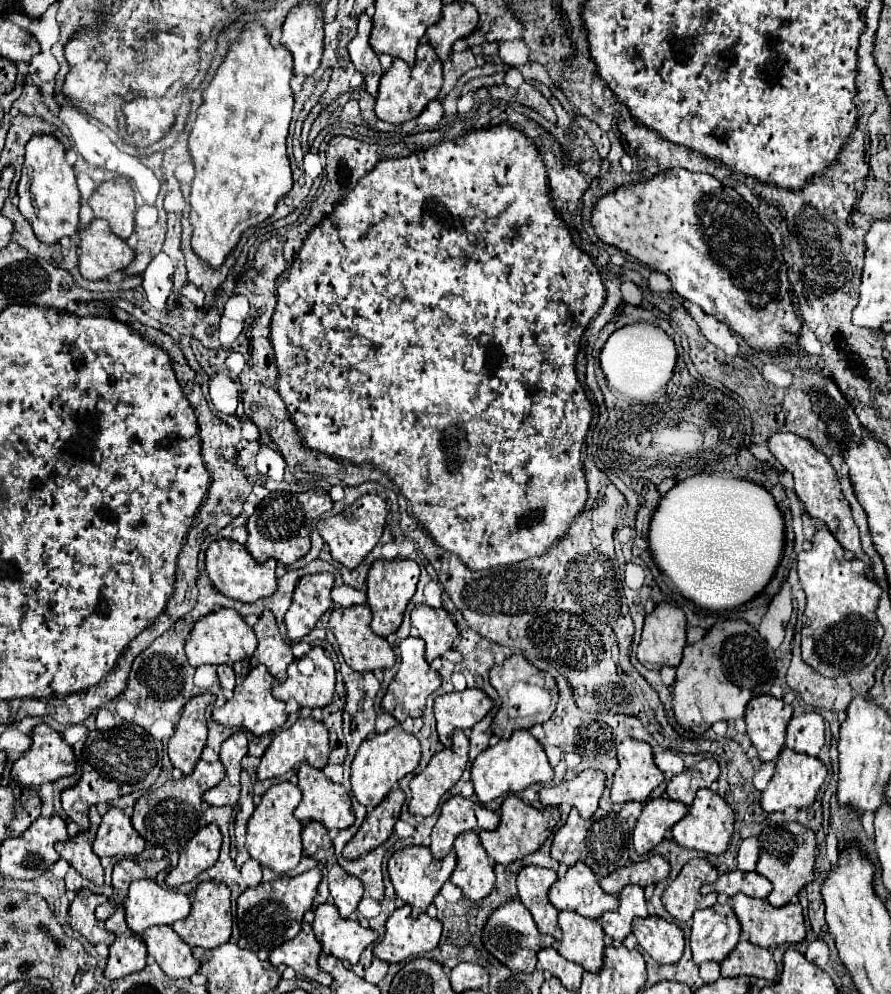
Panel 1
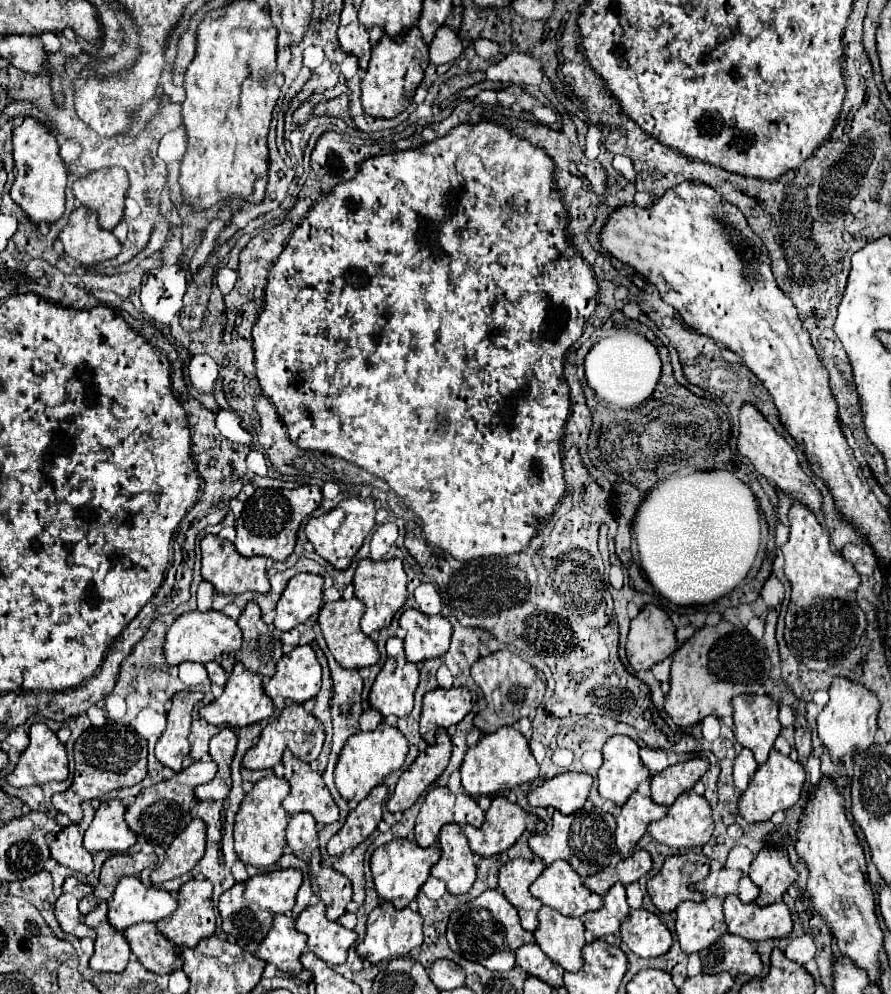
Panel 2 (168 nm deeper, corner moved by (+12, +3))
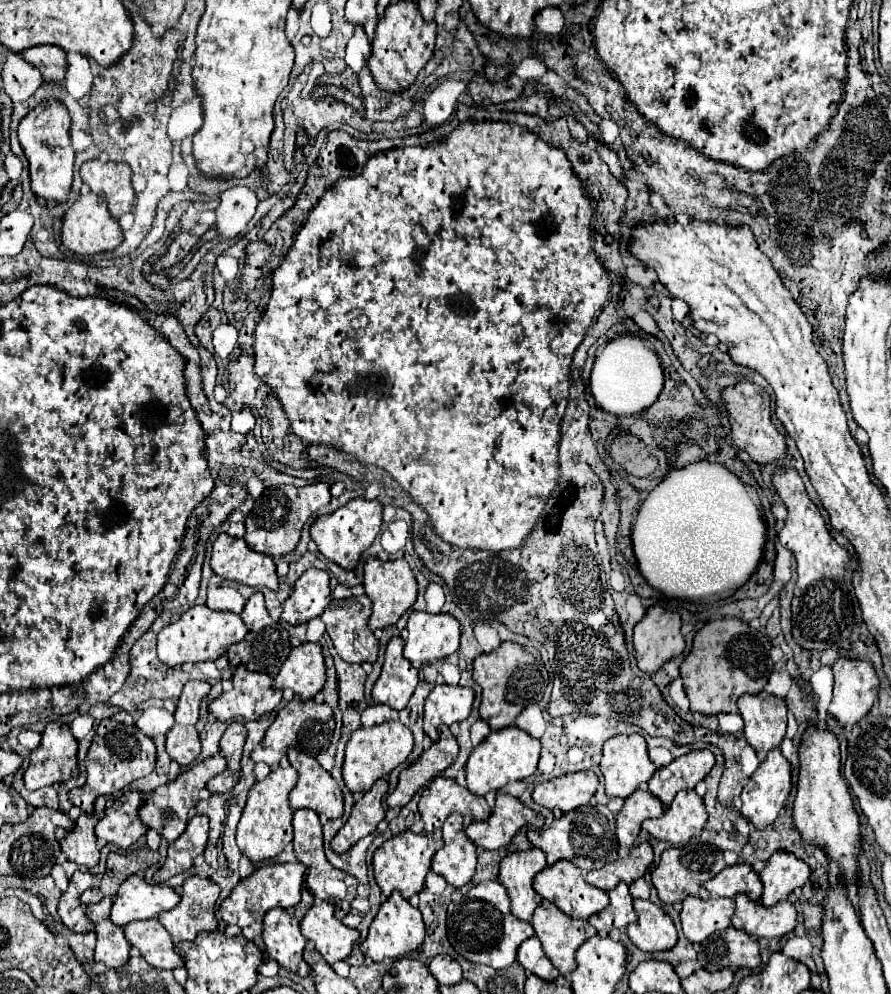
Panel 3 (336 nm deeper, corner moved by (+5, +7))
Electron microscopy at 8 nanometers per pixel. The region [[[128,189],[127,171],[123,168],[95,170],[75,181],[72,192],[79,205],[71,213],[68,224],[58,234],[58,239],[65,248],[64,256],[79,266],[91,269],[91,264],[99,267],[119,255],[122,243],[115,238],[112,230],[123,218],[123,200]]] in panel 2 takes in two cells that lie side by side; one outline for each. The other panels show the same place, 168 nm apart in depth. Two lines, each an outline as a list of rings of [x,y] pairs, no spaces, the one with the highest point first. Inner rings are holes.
[[[105,168],[79,178],[72,192],[79,206],[97,213],[100,228],[112,231],[123,218],[123,200],[128,189],[125,169]]]
[[[78,205],[70,216],[68,224],[58,234],[65,248],[64,256],[91,269],[91,264],[99,267],[119,255],[122,243],[113,231],[99,227],[97,213]]]

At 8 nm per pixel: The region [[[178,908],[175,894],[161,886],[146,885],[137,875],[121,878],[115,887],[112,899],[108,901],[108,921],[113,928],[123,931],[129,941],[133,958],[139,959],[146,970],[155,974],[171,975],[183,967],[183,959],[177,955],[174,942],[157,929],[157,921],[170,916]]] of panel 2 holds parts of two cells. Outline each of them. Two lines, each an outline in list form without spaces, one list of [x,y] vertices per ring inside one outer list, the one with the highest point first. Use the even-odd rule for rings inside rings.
[[[137,875],[121,878],[108,901],[108,921],[119,931],[132,924],[157,923],[178,908],[175,894],[161,886],[146,885]]]
[[[156,923],[132,924],[123,934],[129,941],[133,958],[139,959],[146,970],[171,975],[182,969],[184,963],[176,953],[176,944],[157,929]]]

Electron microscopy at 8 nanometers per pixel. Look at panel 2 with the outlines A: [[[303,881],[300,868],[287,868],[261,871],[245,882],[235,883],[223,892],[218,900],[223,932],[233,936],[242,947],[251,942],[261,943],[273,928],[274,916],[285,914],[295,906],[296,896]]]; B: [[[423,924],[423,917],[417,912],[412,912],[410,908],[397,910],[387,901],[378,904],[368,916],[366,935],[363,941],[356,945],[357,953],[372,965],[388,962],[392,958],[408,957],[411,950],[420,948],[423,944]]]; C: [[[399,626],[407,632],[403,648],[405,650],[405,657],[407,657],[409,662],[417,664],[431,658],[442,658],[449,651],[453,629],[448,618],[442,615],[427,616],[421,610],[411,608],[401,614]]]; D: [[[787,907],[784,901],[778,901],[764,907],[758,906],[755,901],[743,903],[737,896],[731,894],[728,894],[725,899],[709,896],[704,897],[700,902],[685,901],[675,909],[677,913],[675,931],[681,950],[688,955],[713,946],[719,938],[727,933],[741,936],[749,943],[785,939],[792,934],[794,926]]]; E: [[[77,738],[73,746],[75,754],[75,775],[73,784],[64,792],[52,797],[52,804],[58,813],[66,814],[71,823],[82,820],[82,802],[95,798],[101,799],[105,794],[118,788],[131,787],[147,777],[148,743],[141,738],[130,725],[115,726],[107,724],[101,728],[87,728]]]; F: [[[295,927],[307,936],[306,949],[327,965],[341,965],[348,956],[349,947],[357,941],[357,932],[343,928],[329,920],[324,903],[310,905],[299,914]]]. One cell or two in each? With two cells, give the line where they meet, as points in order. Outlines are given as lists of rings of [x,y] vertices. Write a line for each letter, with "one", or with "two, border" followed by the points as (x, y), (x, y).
A: one
B: one
C: one
D: two, border (724, 899), (721, 909), (728, 932)
E: one
F: one

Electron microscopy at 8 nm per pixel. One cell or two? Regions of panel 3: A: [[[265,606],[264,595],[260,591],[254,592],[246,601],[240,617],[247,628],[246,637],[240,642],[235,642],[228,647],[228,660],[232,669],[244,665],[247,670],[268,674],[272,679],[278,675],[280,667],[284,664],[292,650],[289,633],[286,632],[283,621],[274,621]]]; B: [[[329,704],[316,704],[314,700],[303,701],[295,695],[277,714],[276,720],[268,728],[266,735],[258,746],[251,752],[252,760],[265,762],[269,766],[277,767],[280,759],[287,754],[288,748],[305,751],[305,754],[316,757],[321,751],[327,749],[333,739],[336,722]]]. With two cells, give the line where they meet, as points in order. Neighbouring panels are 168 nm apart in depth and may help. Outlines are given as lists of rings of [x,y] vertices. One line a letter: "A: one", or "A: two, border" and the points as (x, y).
A: one
B: one

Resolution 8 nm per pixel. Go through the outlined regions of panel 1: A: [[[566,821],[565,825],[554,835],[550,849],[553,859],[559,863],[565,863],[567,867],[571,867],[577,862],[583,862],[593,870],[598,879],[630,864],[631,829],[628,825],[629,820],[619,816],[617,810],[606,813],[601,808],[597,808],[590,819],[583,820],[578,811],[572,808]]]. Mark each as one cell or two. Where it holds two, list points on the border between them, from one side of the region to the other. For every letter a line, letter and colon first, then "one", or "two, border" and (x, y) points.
A: one

